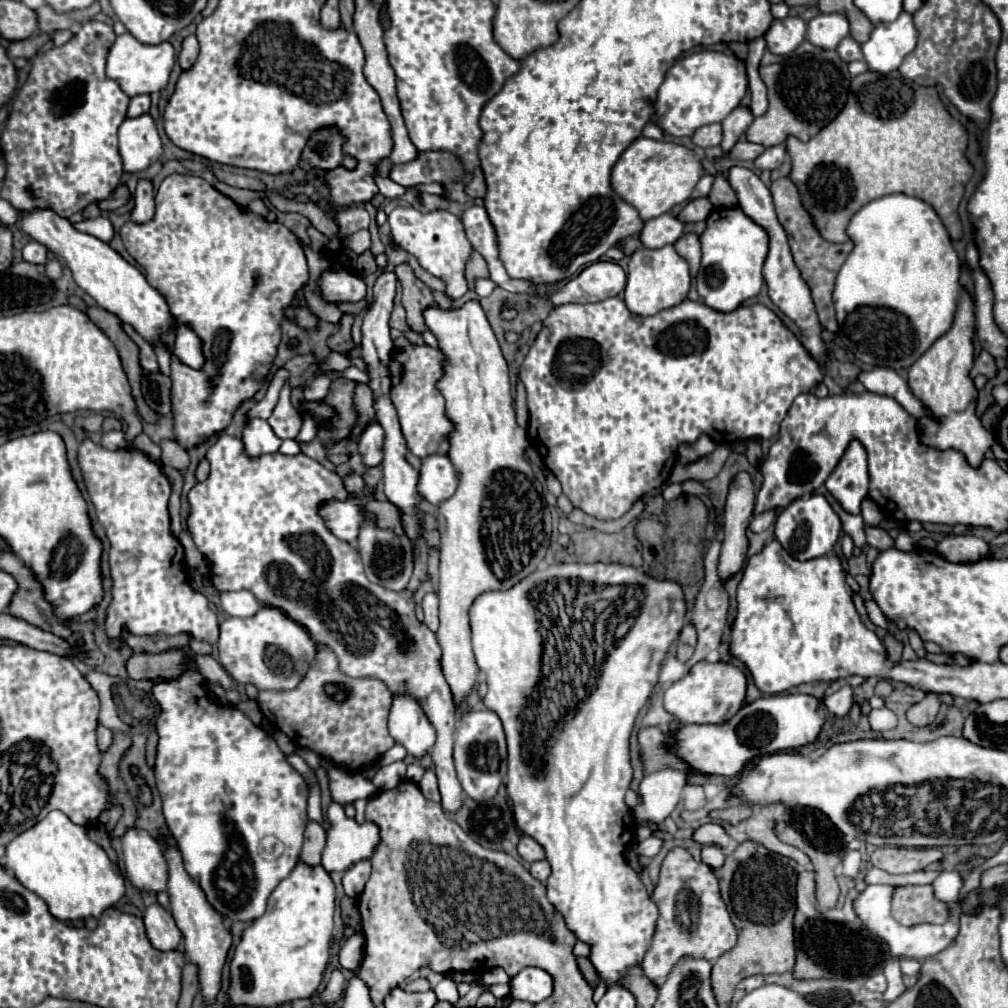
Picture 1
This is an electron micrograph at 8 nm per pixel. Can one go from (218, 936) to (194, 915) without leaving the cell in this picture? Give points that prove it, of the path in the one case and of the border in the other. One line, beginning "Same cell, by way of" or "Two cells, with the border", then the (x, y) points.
Same cell, by way of (219, 927)

